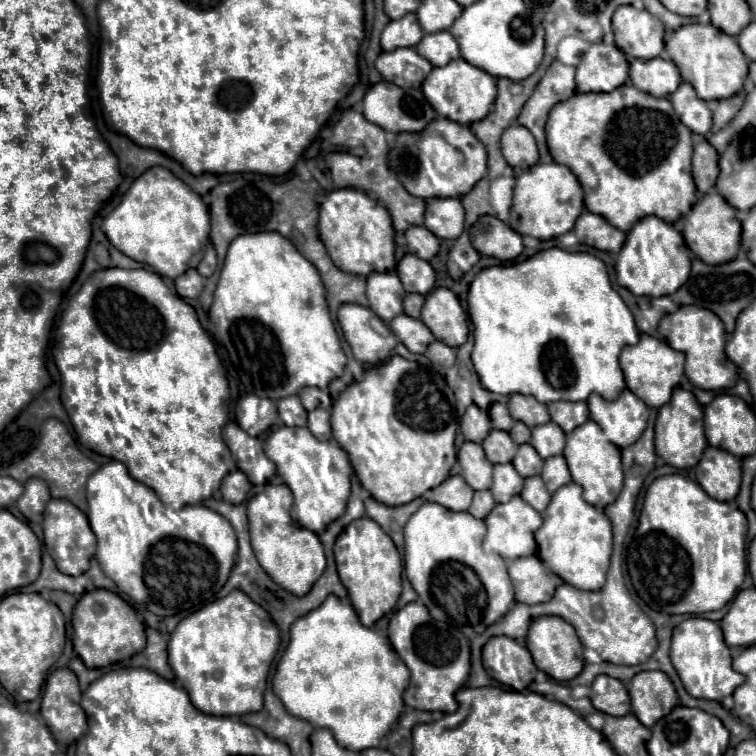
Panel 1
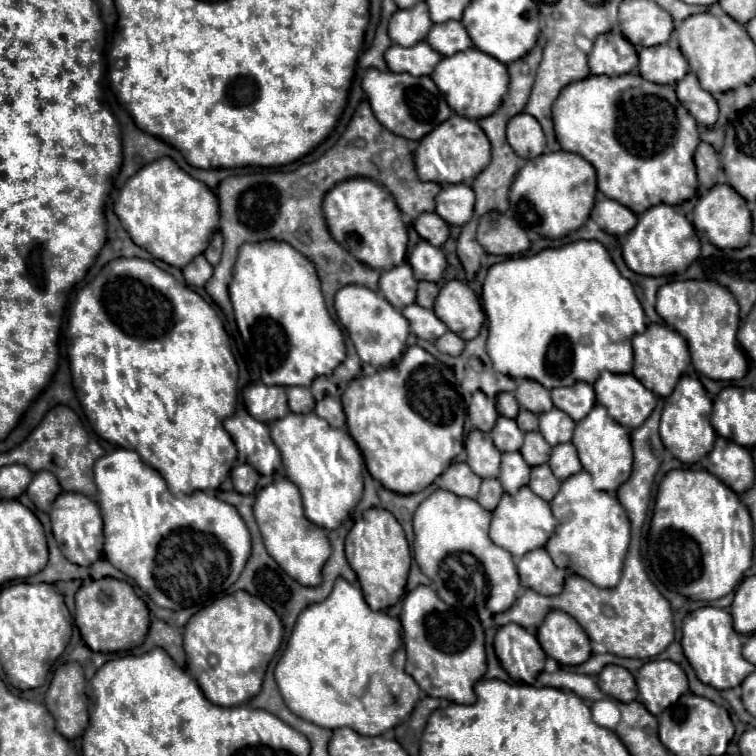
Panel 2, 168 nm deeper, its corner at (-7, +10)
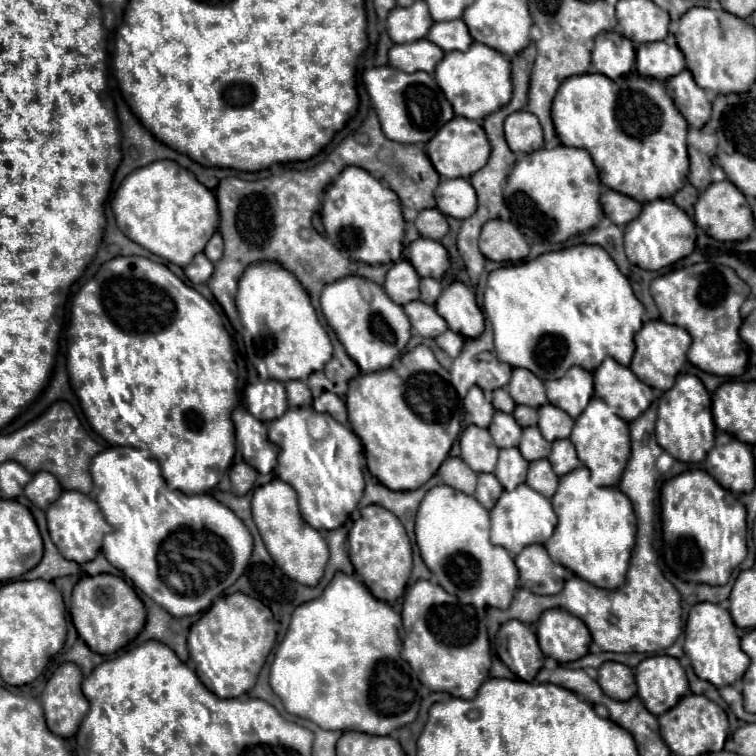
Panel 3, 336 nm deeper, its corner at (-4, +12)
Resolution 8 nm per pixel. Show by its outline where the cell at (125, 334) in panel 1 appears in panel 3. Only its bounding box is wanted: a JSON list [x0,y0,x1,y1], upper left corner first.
[65,256,240,494]

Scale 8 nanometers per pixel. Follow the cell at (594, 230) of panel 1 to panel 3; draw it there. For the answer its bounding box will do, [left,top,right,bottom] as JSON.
[601,188,643,226]

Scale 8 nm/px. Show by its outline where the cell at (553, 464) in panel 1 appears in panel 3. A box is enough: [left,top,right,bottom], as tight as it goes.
[549,440,581,476]

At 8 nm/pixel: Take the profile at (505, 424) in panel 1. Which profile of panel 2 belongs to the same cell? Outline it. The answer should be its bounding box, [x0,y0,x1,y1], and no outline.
[496,392,520,418]

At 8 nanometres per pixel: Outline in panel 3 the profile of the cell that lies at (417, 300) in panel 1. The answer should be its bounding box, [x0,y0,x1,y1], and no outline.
[421,280,441,304]

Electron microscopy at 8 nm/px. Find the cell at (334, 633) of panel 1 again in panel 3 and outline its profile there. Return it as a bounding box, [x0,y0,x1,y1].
[269,572,423,736]

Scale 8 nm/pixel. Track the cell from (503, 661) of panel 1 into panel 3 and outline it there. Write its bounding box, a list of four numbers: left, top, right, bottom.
[499,620,545,682]

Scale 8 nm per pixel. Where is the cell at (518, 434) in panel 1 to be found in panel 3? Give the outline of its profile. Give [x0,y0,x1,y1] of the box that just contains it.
[513,406,537,426]

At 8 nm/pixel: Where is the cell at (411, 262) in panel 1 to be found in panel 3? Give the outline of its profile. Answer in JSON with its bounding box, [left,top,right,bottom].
[409,238,449,280]

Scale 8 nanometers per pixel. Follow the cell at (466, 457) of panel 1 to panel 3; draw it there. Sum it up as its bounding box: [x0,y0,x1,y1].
[459,426,499,472]

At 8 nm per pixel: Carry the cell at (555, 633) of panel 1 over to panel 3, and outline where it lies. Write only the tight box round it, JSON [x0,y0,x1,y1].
[537,610,591,662]

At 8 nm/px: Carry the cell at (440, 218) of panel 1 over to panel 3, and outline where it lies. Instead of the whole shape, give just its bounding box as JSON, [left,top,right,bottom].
[435,180,477,220]

